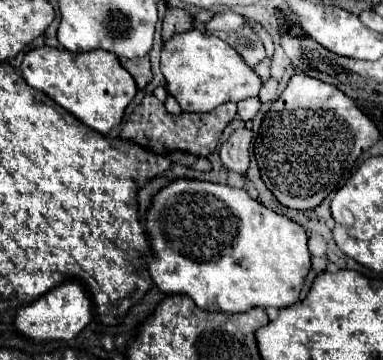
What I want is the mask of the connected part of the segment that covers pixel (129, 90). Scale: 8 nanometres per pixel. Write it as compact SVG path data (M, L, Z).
M63 47L31 49L21 63L21 73L33 89L47 93L83 125L103 135L121 123L125 107L137 93L133 77L121 67L117 55L105 49L93 49L89 53L69 53Z

